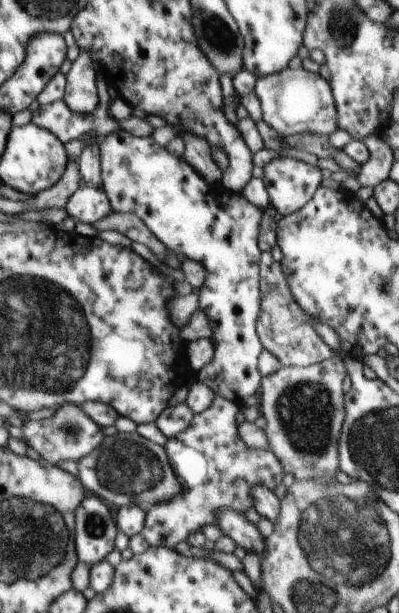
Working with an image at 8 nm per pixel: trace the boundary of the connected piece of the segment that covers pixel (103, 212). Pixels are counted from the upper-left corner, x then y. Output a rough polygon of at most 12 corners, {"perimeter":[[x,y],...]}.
{"perimeter":[[86,184],[66,203],[76,222],[92,226],[113,211],[101,187]]}

